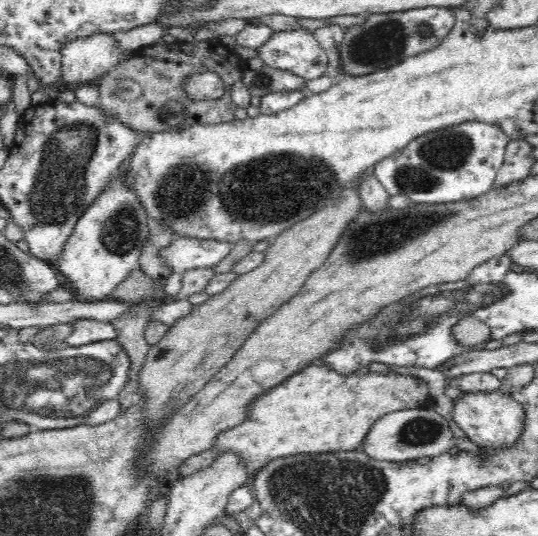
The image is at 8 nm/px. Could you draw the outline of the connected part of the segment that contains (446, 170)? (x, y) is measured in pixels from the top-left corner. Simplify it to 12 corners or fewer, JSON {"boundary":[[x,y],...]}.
{"boundary":[[492,123],[413,138],[375,164],[391,196],[470,200],[511,138]]}

